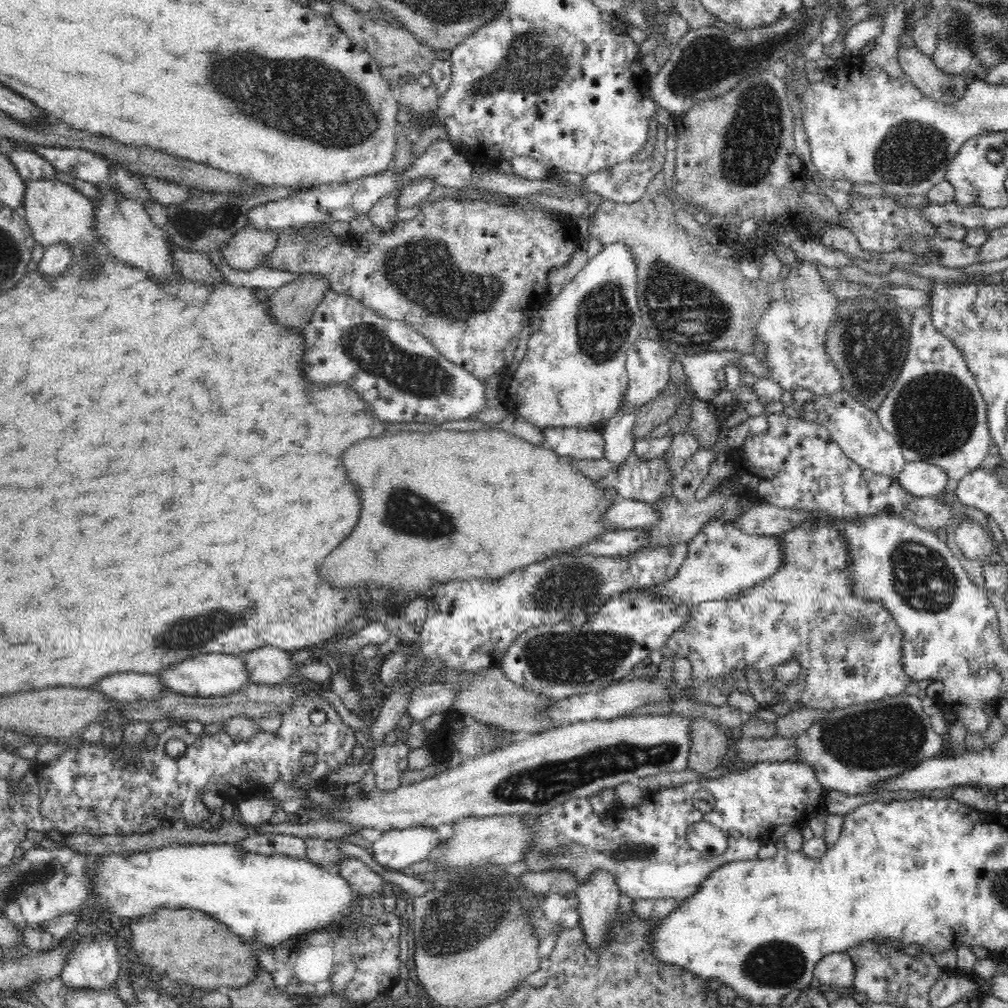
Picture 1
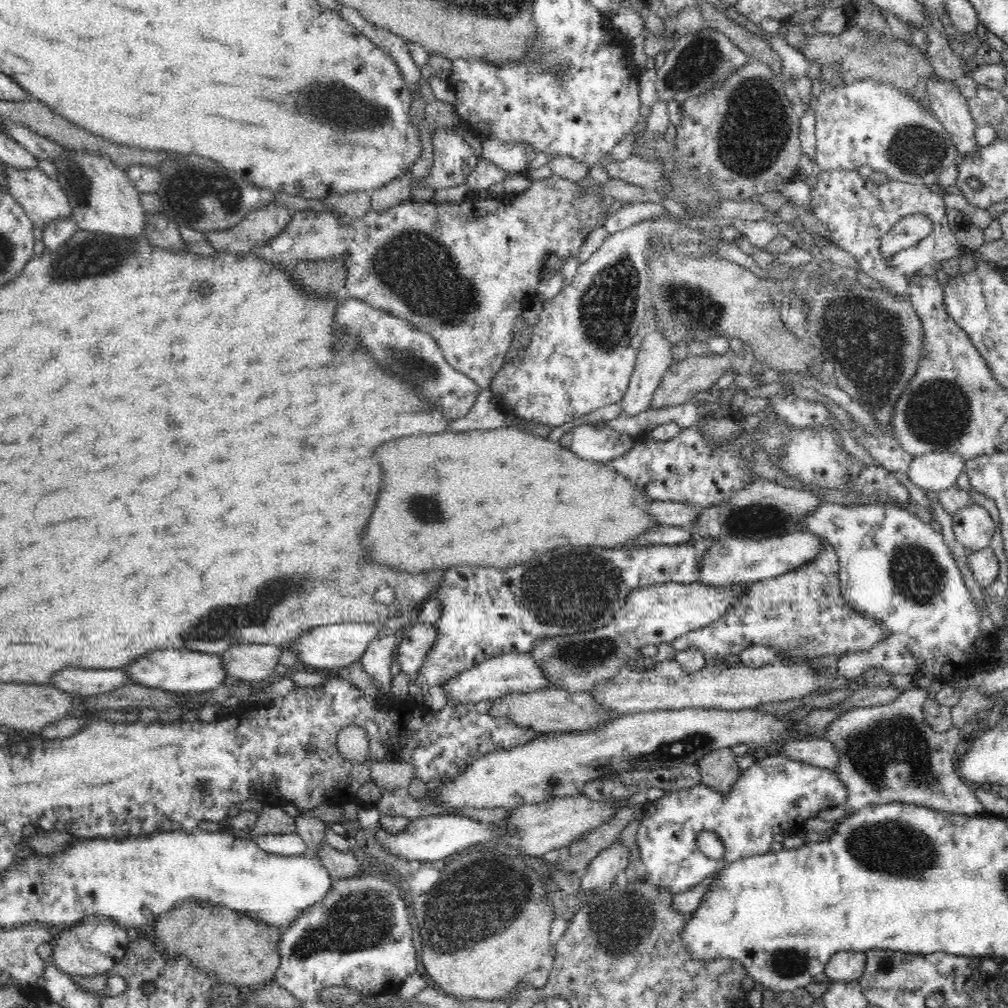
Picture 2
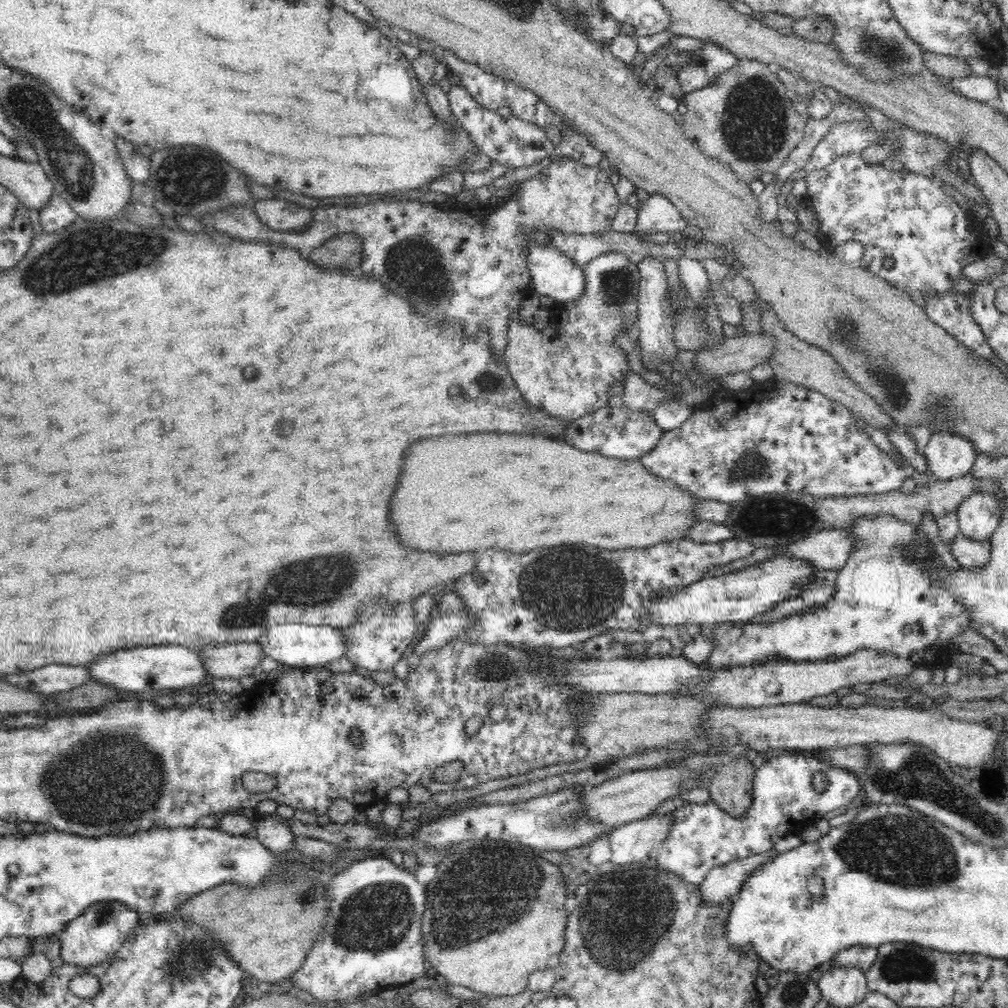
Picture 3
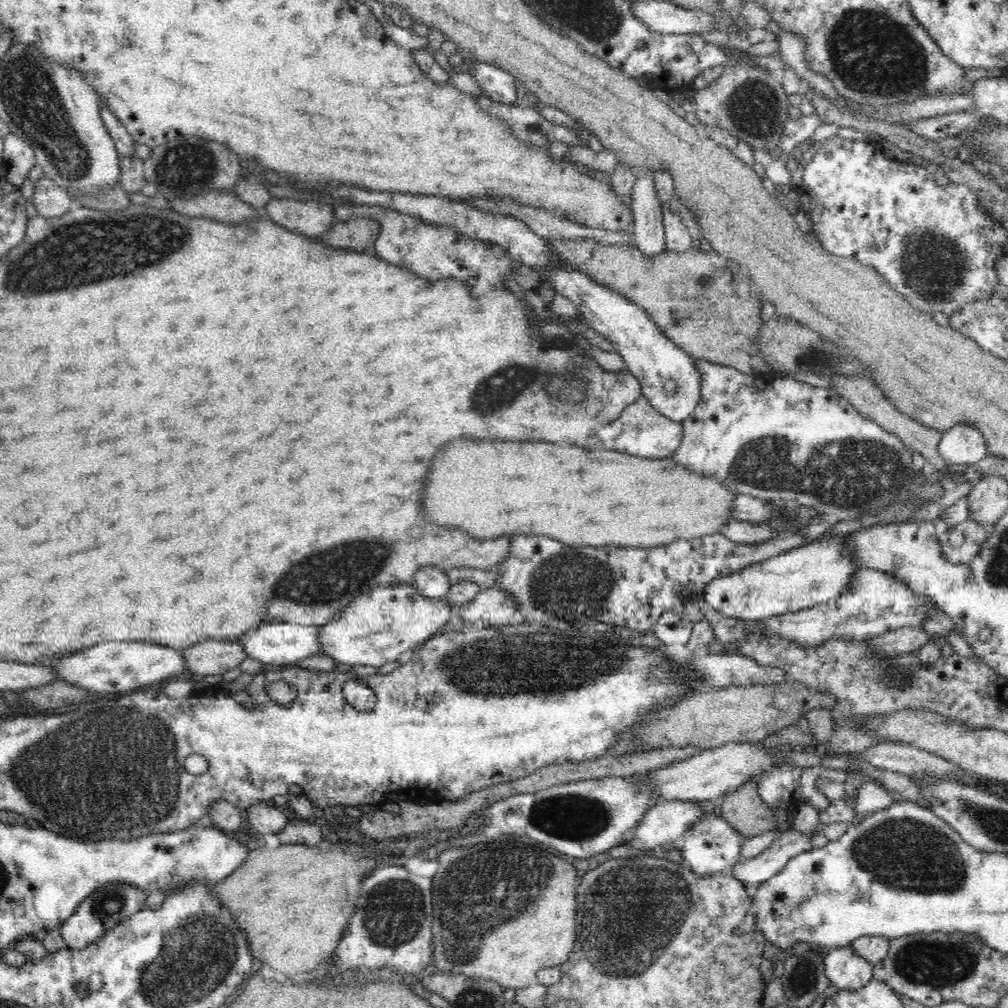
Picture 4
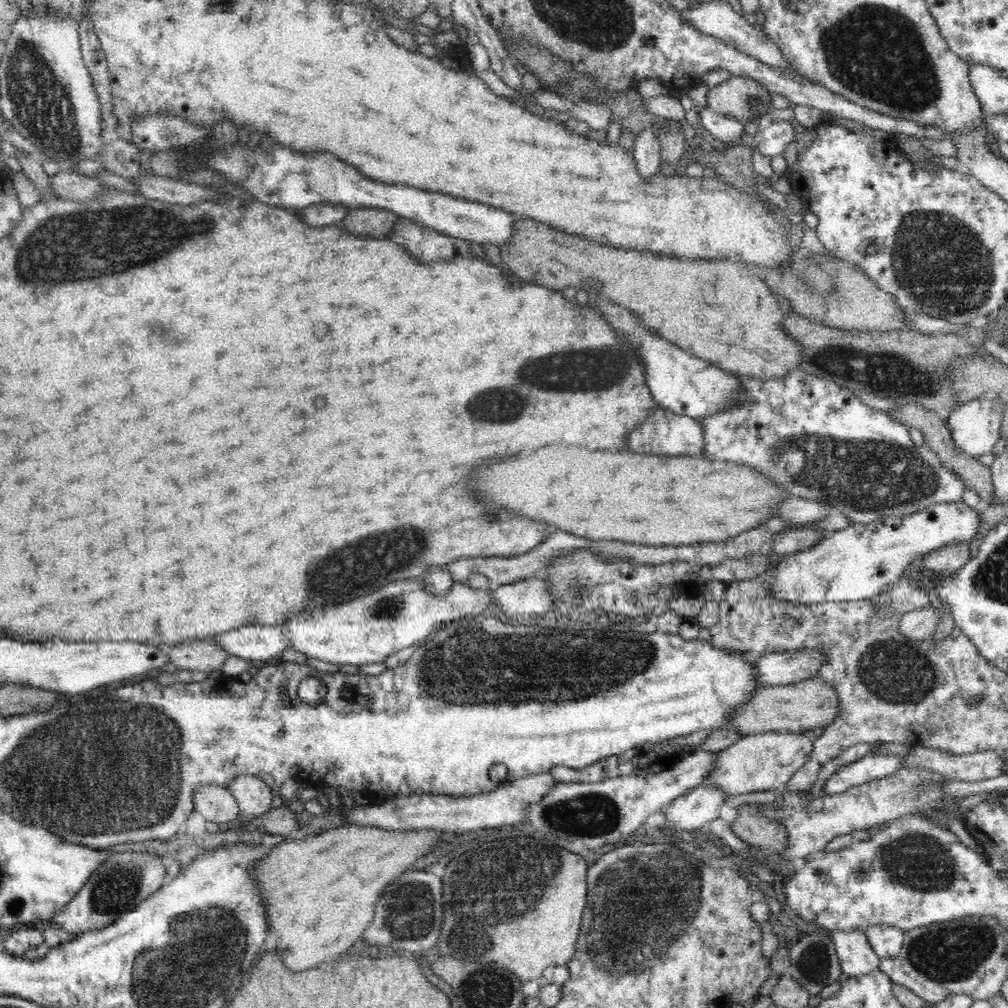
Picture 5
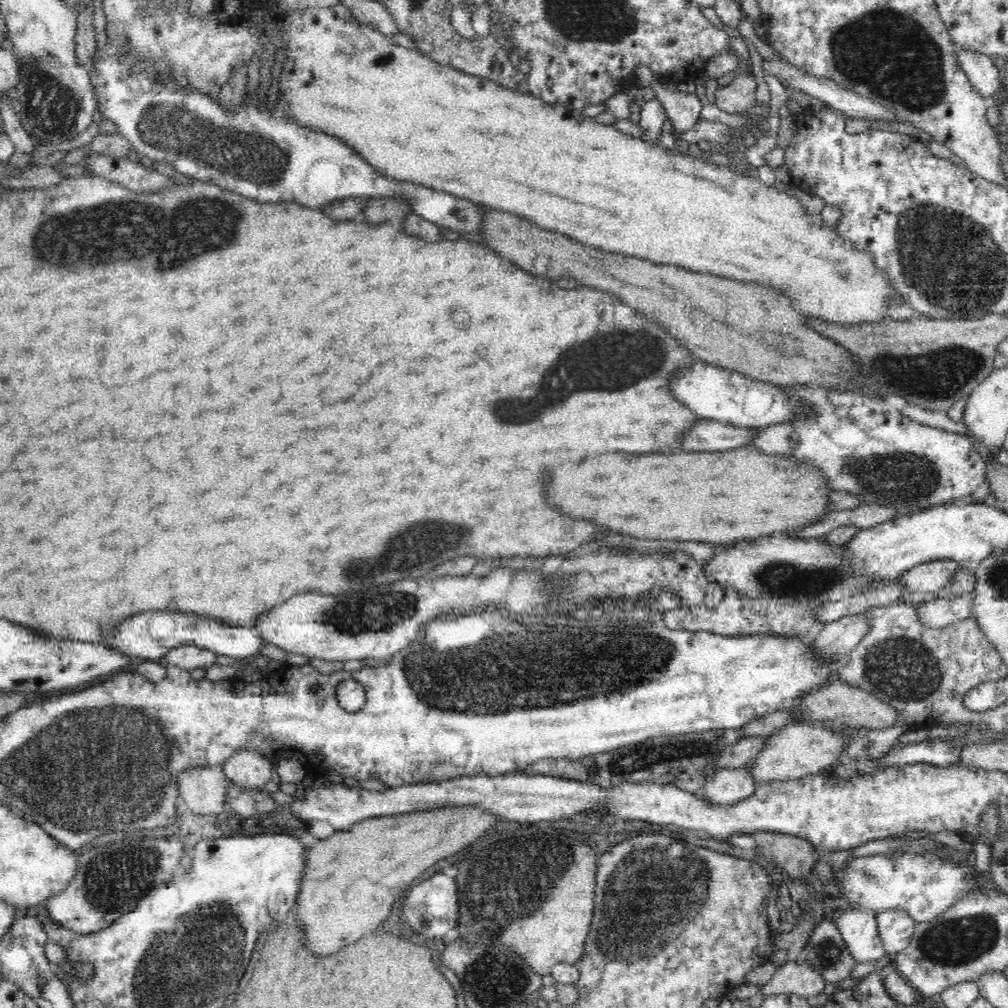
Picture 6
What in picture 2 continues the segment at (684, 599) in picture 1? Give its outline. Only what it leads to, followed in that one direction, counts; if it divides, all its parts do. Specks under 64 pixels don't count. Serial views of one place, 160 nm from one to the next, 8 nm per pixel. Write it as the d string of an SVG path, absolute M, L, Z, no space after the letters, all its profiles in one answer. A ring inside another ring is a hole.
M800 531L766 539L714 537L707 552L699 559L699 575L694 581L709 588L734 588L734 585L742 587L778 577L811 562L819 554L822 542L815 534Z

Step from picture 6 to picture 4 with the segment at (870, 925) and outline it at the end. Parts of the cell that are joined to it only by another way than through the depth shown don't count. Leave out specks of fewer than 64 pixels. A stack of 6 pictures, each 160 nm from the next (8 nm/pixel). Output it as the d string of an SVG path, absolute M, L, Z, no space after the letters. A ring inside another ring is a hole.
M850 945L829 950L823 959L828 986L835 986L837 992L858 990L873 979L873 964L856 955Z

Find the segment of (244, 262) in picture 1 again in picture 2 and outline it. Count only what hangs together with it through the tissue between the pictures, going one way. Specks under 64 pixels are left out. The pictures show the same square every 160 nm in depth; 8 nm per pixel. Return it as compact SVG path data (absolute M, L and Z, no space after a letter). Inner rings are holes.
M274 202L249 212L233 228L205 235L216 251L232 255L247 253L278 235L290 217L285 205Z

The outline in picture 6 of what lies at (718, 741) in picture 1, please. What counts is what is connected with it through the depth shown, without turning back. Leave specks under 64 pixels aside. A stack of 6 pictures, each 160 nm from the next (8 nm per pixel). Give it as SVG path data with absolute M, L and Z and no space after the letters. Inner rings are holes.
M758 831L748 834L756 842L756 848L767 850L778 866L784 868L790 877L800 878L800 876L808 876L812 872L812 867L817 862L817 853L810 842L798 838L794 835L784 835L780 832Z

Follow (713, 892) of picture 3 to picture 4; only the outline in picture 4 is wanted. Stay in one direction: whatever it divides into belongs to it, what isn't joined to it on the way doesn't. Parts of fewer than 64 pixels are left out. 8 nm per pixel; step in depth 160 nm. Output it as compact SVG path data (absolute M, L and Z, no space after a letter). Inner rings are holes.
M791 826L788 830L782 831L780 838L762 854L754 858L741 858L726 873L740 881L752 897L761 882L776 876L786 866L787 860L800 852L812 849L811 835L804 835Z

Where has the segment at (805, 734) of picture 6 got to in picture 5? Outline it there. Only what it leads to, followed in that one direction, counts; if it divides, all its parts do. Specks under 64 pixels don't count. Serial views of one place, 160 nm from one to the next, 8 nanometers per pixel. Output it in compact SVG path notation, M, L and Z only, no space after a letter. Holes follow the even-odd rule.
M760 733L741 736L734 744L716 752L710 772L704 776L704 785L724 791L726 796L736 796L762 790L784 790L792 774L802 768L812 752L812 742L797 733Z

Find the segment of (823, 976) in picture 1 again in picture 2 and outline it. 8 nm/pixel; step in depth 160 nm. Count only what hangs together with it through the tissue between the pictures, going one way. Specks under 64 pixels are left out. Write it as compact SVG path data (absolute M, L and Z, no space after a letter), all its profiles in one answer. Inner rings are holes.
M840 951L828 960L824 973L830 983L858 981L866 966L866 957L860 951Z

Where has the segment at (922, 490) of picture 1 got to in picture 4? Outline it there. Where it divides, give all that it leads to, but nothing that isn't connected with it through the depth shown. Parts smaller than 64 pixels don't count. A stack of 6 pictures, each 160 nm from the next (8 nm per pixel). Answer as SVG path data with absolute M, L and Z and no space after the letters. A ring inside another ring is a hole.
M956 425L940 436L938 454L952 469L967 468L987 455L986 439L976 427Z

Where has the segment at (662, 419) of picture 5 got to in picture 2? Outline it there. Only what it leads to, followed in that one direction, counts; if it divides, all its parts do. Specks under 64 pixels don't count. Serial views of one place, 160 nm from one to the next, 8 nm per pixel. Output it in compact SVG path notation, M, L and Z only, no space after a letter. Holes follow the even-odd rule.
M594 422L594 424L578 425L574 430L565 432L559 443L582 460L606 463L628 452L637 442L644 442L648 438L649 432L630 437L606 427L604 422Z

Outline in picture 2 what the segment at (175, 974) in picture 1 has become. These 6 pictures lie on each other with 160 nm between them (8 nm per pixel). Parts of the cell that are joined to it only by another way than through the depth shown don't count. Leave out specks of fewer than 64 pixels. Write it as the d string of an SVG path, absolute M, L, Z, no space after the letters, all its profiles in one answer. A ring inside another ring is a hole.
M186 901L173 911L158 915L151 930L154 940L164 945L165 954L174 959L188 959L196 971L214 975L221 984L237 987L264 984L273 978L278 968L276 942L282 930L230 909Z

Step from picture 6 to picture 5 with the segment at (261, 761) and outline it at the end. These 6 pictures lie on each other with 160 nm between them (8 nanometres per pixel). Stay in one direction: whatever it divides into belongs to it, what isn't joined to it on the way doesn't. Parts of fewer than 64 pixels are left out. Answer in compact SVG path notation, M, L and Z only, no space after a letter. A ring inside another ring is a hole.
M242 775L229 784L239 805L239 814L248 824L254 824L272 810L272 789L258 777Z

